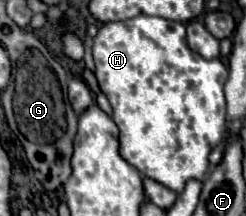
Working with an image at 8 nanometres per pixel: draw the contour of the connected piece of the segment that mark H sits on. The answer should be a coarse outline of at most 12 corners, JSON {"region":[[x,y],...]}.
{"region":[[158,16],[102,24],[120,156],[180,194],[226,130],[228,70]]}

